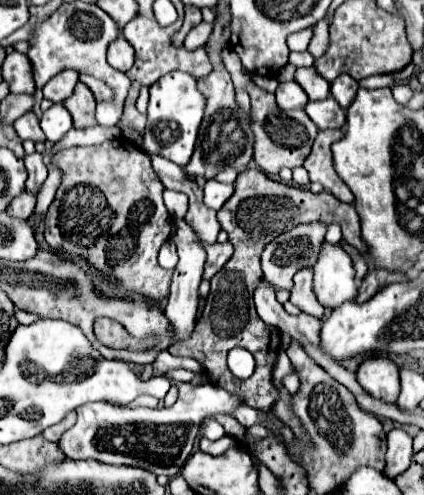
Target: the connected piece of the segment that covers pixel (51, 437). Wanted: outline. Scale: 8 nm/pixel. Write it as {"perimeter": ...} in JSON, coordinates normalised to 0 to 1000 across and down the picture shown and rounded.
{"perimeter":[[[172,830],[172,834],[163,834],[144,855],[120,859],[120,863],[116,863],[116,867],[106,867],[97,879],[101,879],[111,891],[134,891],[134,887],[139,887],[139,883],[144,883],[144,879],[149,879],[149,875],[153,875],[172,855],[177,855],[177,842],[182,842],[182,838],[177,838],[177,830]]]}

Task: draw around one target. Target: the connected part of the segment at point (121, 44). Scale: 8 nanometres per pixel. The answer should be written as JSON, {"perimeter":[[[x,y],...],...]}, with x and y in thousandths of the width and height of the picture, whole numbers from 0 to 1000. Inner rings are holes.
{"perimeter":[[[281,71],[262,91],[257,91],[257,103],[252,103],[252,123],[267,139],[276,143],[304,143],[314,135],[314,123],[318,123],[318,103],[314,95],[304,91],[304,83]]]}

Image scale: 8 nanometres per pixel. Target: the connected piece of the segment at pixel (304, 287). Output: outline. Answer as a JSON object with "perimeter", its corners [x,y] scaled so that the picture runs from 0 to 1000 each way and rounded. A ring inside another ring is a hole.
{"perimeter":[[[710,543],[700,556],[696,556],[696,576],[686,584],[686,612],[700,616],[715,632],[724,636],[738,636],[748,644],[762,644],[767,636],[767,624],[752,616],[752,608],[743,604],[743,592],[738,592],[738,547],[733,543]]]}

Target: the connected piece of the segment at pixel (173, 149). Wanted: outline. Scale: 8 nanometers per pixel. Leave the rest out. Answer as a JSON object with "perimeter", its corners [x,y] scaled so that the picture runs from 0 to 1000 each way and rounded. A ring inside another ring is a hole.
{"perimeter":[[[432,143],[384,152],[351,180],[347,257],[337,269],[342,305],[351,305],[351,313],[394,317],[399,325],[436,337],[465,289],[465,261],[474,253],[479,224],[483,224],[483,196],[465,180],[465,160],[455,160],[455,152]]]}

